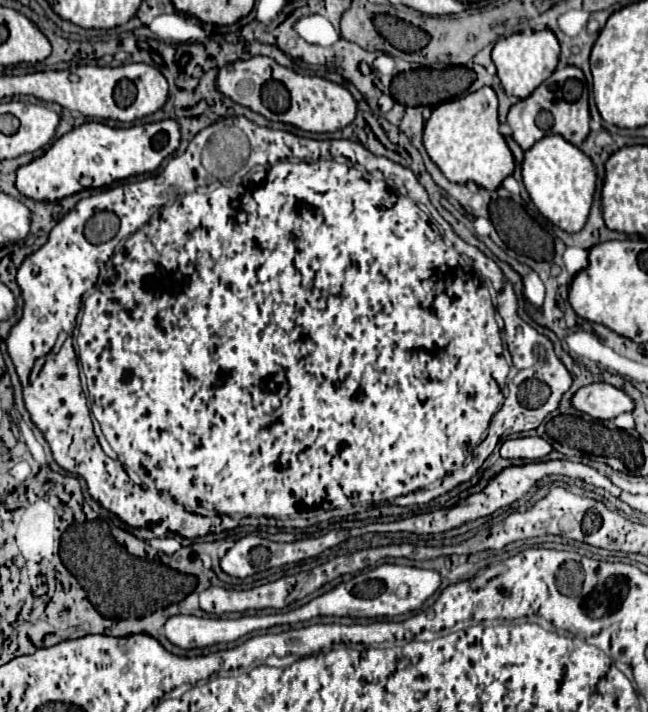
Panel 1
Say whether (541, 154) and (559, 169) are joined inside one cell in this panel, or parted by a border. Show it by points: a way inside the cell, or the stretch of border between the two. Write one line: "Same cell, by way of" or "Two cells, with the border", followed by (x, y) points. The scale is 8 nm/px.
Same cell, by way of (549, 161)

